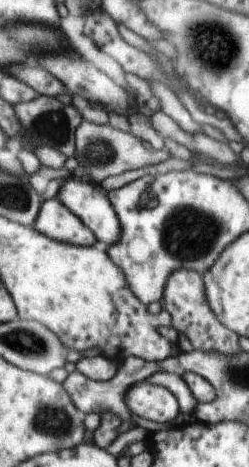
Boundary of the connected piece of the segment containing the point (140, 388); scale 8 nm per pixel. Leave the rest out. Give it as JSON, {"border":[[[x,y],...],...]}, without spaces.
{"border":[[[149,381],[132,383],[124,393],[127,409],[143,419],[157,423],[169,423],[179,411],[178,400],[163,386],[153,385]]]}

